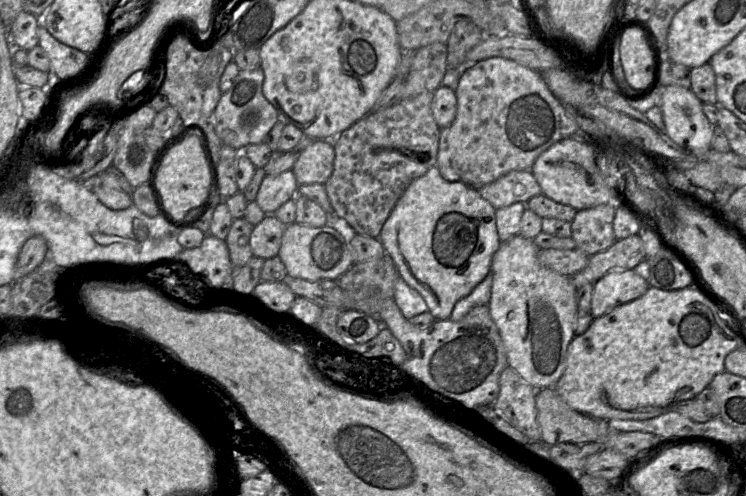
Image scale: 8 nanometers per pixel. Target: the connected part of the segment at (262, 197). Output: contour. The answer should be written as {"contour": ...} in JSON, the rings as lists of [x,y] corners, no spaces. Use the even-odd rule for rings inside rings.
{"contour":[[[292,170],[266,175],[255,201],[266,214],[274,214],[285,202],[295,199],[299,184]]]}

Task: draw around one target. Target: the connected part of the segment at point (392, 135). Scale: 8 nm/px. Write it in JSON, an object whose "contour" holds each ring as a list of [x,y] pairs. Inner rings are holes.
{"contour":[[[424,92],[411,99],[400,100],[392,106],[373,110],[365,117],[357,121],[350,128],[340,133],[334,140],[333,146],[335,150],[334,167],[331,177],[324,184],[327,195],[334,210],[334,220],[342,224],[348,234],[358,233],[369,237],[379,238],[381,229],[394,208],[397,200],[403,193],[406,186],[415,178],[422,176],[427,170],[436,166],[438,144],[440,137],[440,128],[435,122],[431,111],[431,103],[433,100],[433,92]]]}

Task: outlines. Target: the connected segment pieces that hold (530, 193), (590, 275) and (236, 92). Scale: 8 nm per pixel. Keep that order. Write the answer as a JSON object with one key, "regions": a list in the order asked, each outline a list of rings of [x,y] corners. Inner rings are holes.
{"regions":[[[[510,171],[478,191],[495,209],[515,202],[527,203],[530,198],[542,193],[531,171]]],[[[635,234],[616,240],[608,249],[592,255],[586,267],[571,276],[571,280],[576,288],[594,284],[609,271],[634,269],[644,259],[643,241]]],[[[261,66],[253,70],[240,70],[231,88],[222,93],[214,111],[215,132],[223,144],[243,151],[251,144],[262,143],[266,135],[279,121],[276,108],[264,97],[262,86],[264,72]]]]}

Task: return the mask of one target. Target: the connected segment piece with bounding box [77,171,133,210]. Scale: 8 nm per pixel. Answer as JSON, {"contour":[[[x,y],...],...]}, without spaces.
{"contour":[[[105,171],[90,180],[77,182],[83,182],[84,185],[88,185],[101,203],[109,209],[124,210],[133,204],[131,195],[122,191],[117,181]]]}

